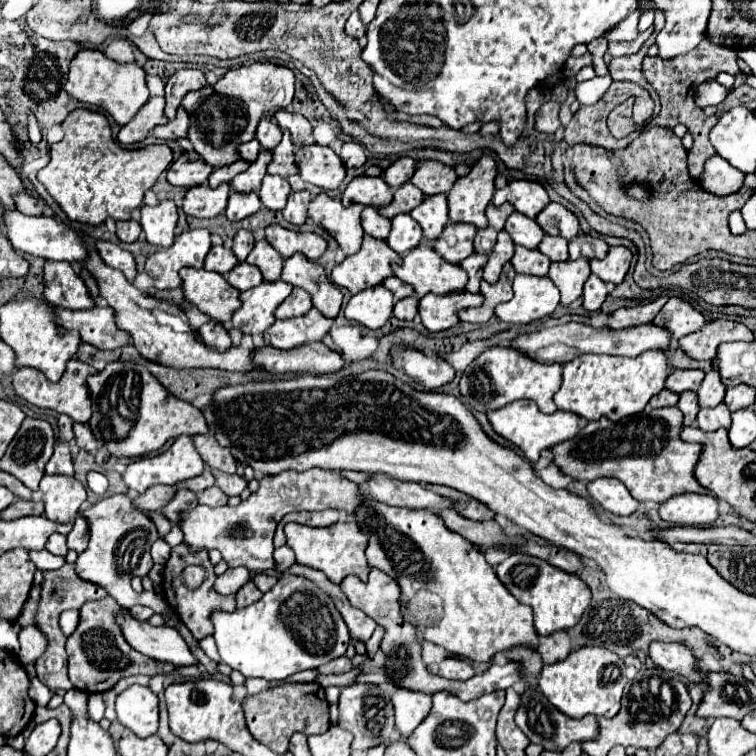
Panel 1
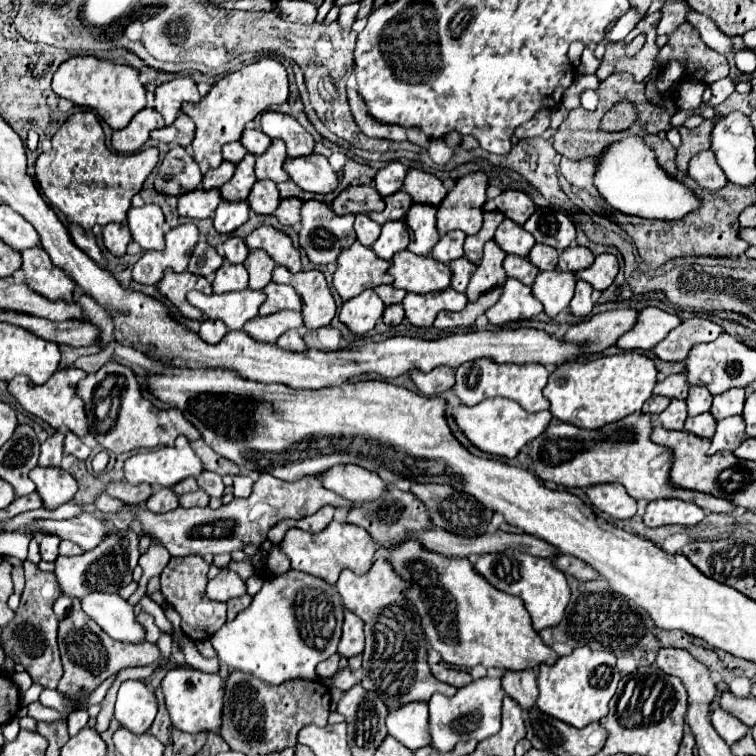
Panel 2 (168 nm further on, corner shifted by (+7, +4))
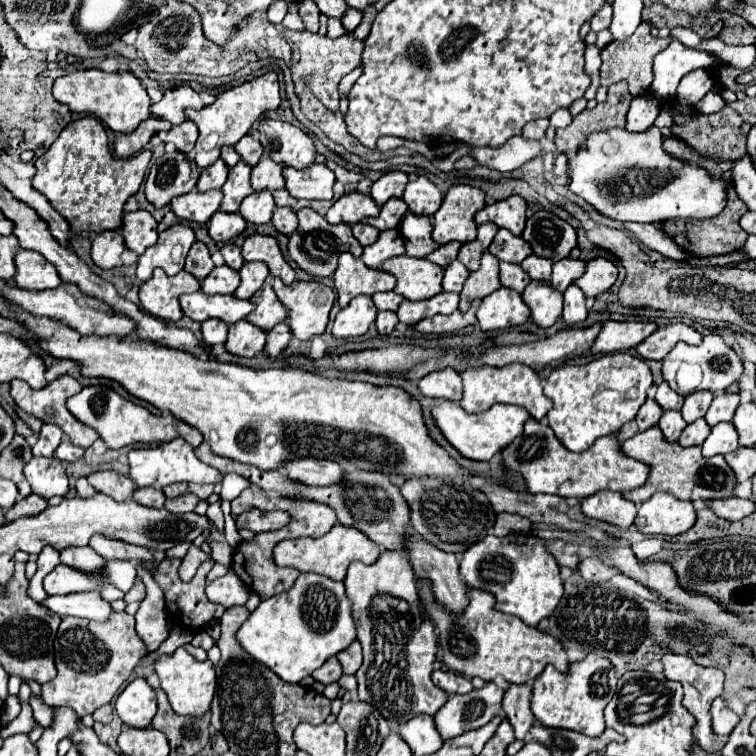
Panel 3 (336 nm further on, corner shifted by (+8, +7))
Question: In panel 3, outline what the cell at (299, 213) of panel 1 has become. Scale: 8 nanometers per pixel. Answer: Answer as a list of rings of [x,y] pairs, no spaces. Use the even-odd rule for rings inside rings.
[[[278,207],[274,211],[274,215],[272,215],[272,223],[274,223],[274,227],[276,227],[278,233],[292,235],[294,229],[296,229],[296,225],[298,225],[298,219],[296,219],[296,213],[292,209]]]

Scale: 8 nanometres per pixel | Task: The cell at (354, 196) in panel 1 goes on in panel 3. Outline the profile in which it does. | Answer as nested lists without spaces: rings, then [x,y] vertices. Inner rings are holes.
[[[348,193],[330,207],[330,211],[326,213],[326,219],[334,225],[338,223],[354,225],[358,221],[364,221],[366,217],[378,217],[378,213],[380,213],[380,207],[368,195]]]

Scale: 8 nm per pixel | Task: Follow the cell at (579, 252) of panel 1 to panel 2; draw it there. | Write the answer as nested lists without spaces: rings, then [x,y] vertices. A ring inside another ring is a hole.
[[[569,246],[559,254],[557,268],[577,272],[577,270],[589,268],[593,264],[593,260],[595,260],[595,256],[593,256],[593,252],[589,248],[585,248],[585,246]]]

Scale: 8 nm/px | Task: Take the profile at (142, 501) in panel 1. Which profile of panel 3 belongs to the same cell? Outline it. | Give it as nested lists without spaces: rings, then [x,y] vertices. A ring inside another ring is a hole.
[[[96,471],[96,473],[88,475],[88,481],[96,491],[112,497],[114,501],[130,499],[136,489],[136,485],[132,483],[130,477],[124,477],[116,471]]]

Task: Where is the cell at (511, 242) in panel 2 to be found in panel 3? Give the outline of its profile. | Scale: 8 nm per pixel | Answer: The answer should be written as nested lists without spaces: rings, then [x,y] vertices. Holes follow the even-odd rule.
[[[498,229],[490,249],[488,249],[494,257],[498,257],[498,261],[506,261],[506,263],[522,263],[528,255],[532,255],[530,245],[522,239],[516,237],[512,233],[508,233],[506,229]]]

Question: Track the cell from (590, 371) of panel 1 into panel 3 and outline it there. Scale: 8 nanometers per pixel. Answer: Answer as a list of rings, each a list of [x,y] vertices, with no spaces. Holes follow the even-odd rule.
[[[610,353],[586,365],[558,367],[544,385],[544,393],[554,403],[548,411],[548,423],[566,449],[576,453],[586,451],[598,437],[614,435],[624,423],[636,417],[650,385],[652,373],[646,361],[628,353]]]

